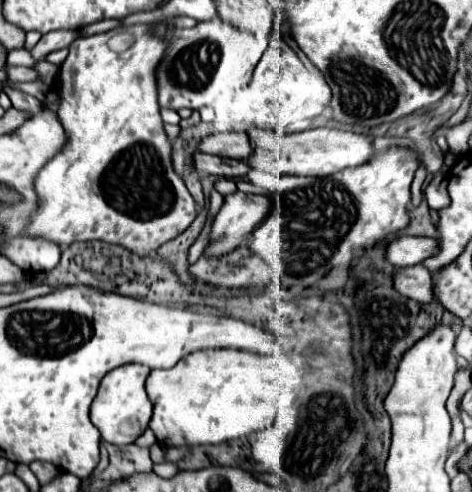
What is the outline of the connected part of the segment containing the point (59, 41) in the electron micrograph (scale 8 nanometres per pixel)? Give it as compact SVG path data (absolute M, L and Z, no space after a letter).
M59 29L59 31L51 31L47 35L41 37L41 41L31 49L31 55L41 61L47 53L69 47L71 41L75 41L79 37L79 31L71 31L71 29Z

